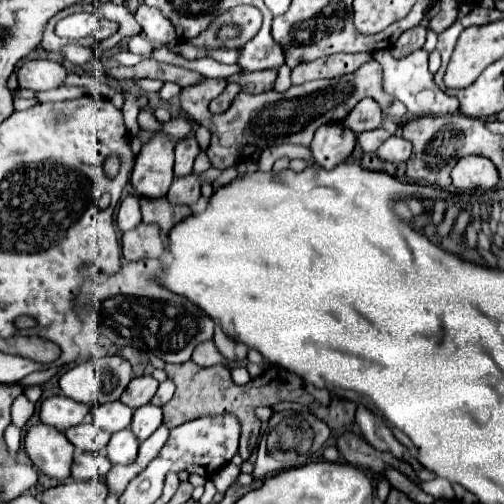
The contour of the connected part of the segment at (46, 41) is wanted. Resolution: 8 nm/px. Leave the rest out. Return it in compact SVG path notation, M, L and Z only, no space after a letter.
M60 13L48 21L46 31L44 31L44 37L42 37L42 43L40 43L40 45L42 45L44 49L48 49L48 51L58 51L58 49L66 43L64 39L56 37L56 33L54 33L54 25L56 25L56 21L58 21L58 19L60 19Z

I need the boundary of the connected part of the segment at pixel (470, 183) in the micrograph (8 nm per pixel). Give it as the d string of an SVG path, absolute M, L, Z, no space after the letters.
M470 155L462 157L452 169L452 185L458 191L470 189L494 189L500 183L494 163L486 157Z

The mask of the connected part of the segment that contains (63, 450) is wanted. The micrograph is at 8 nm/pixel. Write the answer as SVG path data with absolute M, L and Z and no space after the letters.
M34 425L28 429L24 437L26 453L30 461L48 477L66 479L70 477L72 453L74 445L66 439L66 435L50 425Z

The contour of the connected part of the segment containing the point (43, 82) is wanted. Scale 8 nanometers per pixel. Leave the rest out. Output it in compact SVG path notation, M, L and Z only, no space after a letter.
M30 59L22 63L22 67L18 67L16 75L20 87L34 91L48 91L62 85L66 69L50 59Z

